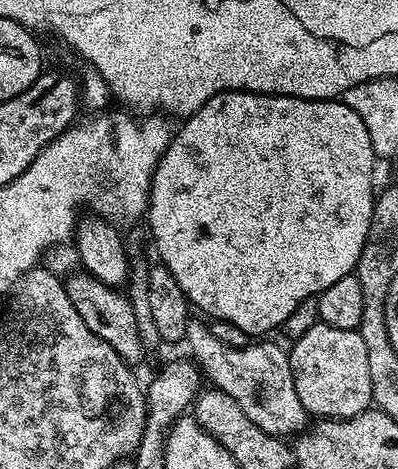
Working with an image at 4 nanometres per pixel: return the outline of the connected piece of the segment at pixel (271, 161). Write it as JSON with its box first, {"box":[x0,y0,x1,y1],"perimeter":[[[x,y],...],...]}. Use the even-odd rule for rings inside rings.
{"box":[149,92,373,338],"perimeter":[[[220,92],[211,98],[199,110],[180,121],[181,129],[172,133],[169,145],[151,182],[149,191],[149,232],[153,235],[153,244],[157,247],[160,263],[165,265],[171,274],[175,274],[175,282],[179,282],[179,290],[206,317],[213,320],[226,320],[231,326],[239,326],[251,338],[261,338],[272,328],[280,329],[292,311],[304,299],[316,297],[327,286],[339,282],[339,278],[350,275],[359,262],[359,254],[363,250],[363,242],[367,242],[367,230],[373,217],[373,147],[371,134],[367,134],[367,126],[363,126],[363,118],[355,114],[340,99],[304,100],[294,96],[264,96],[261,92]]]}

